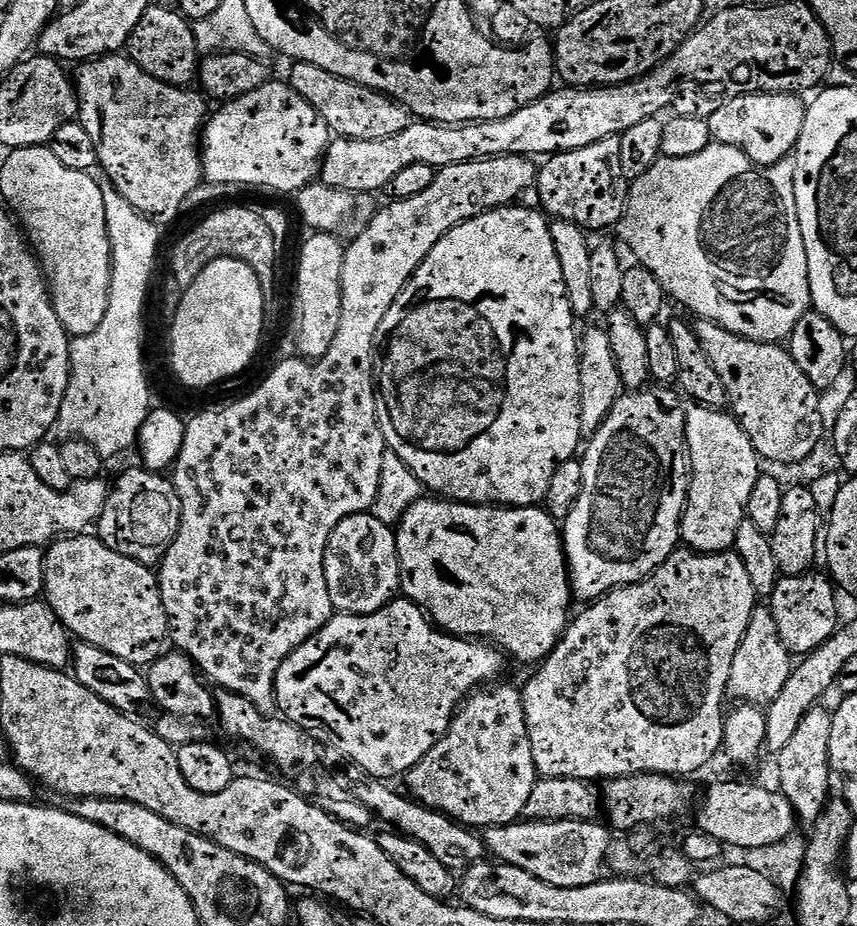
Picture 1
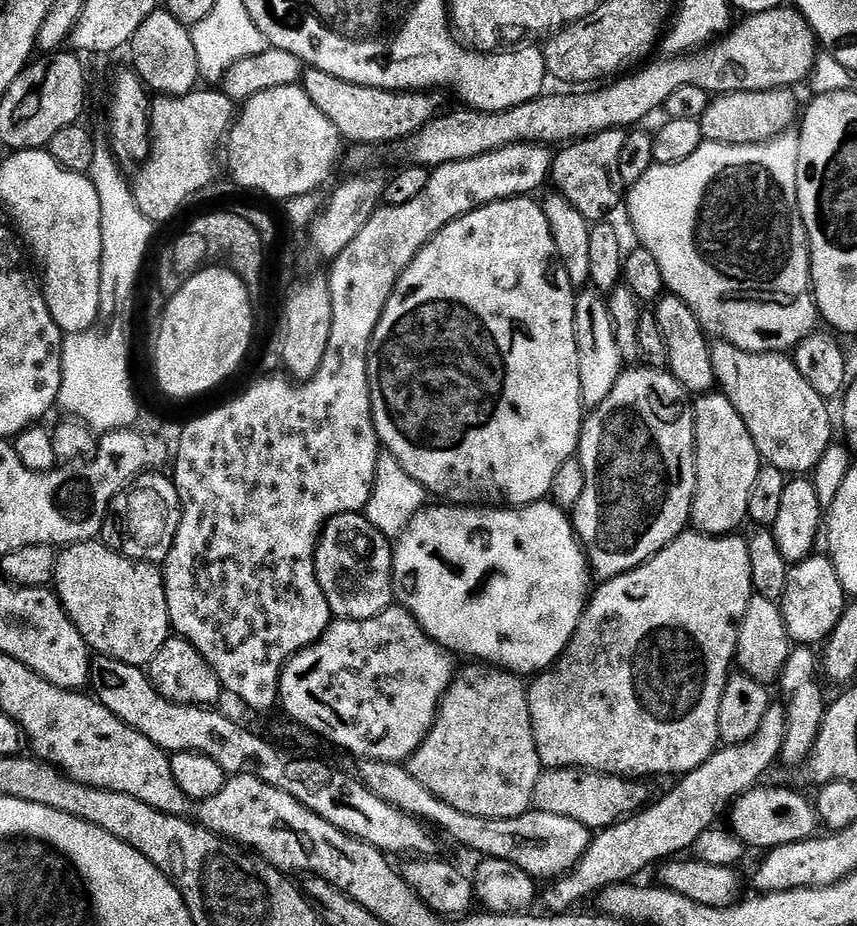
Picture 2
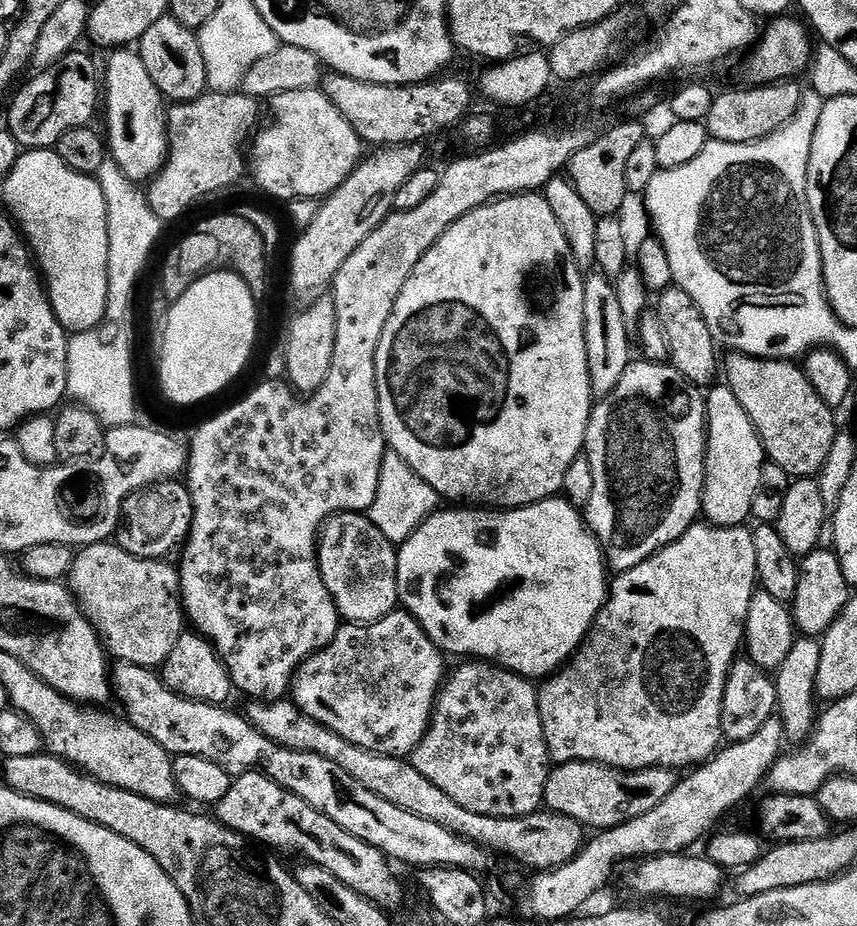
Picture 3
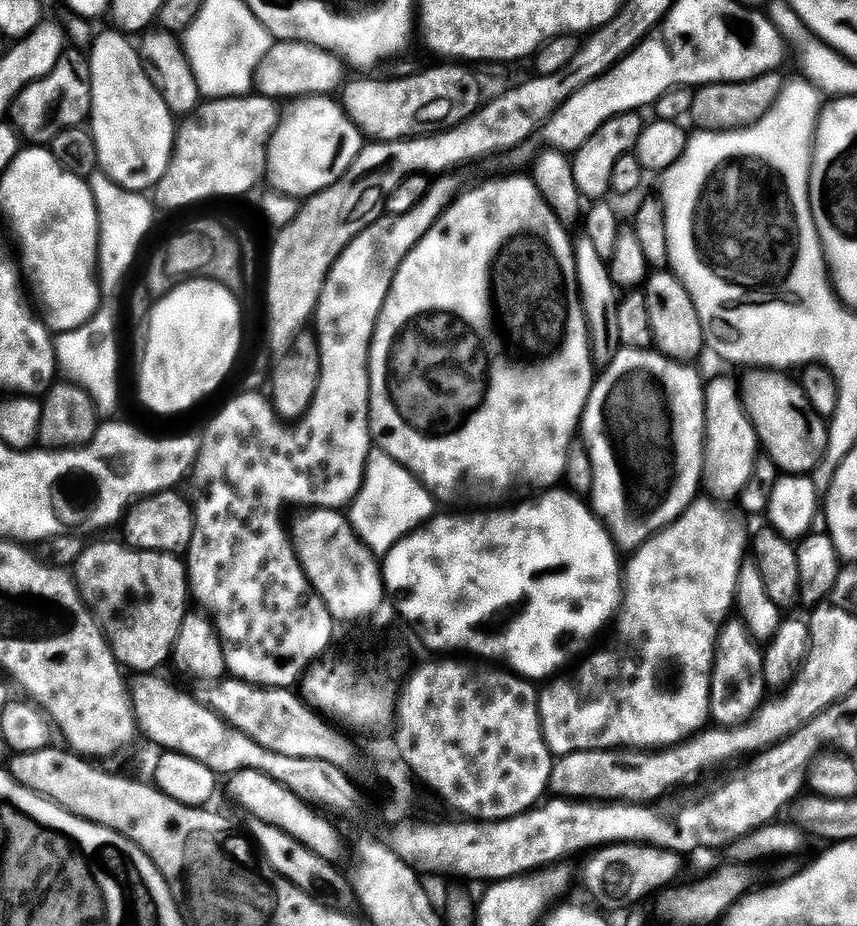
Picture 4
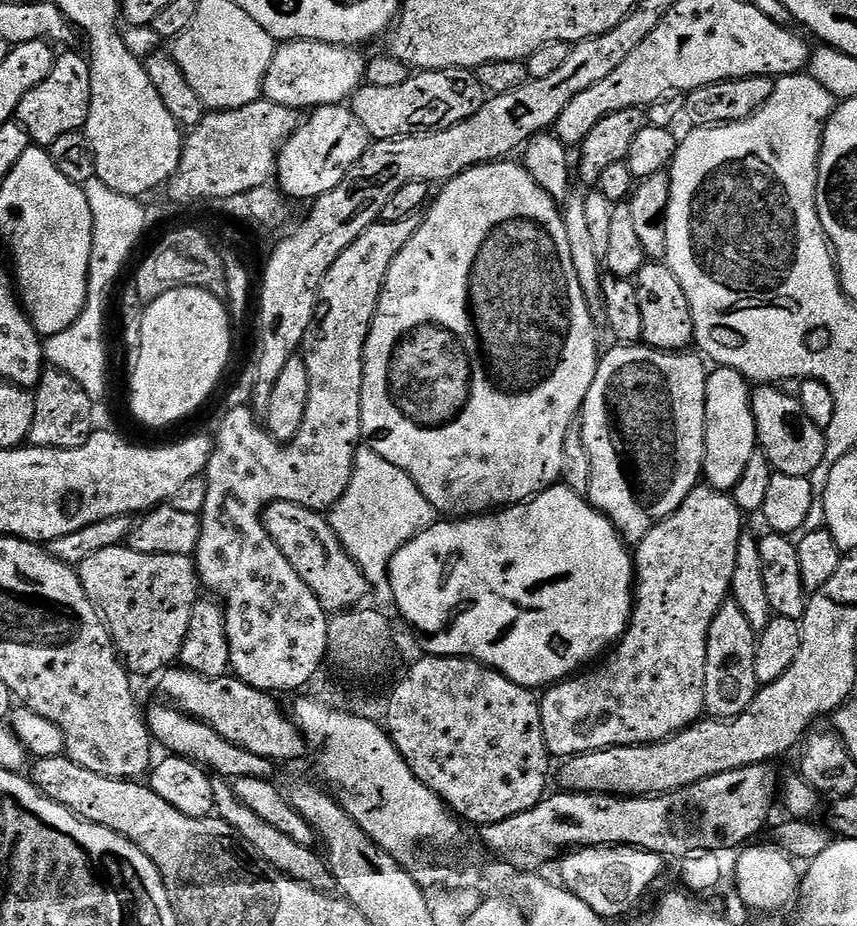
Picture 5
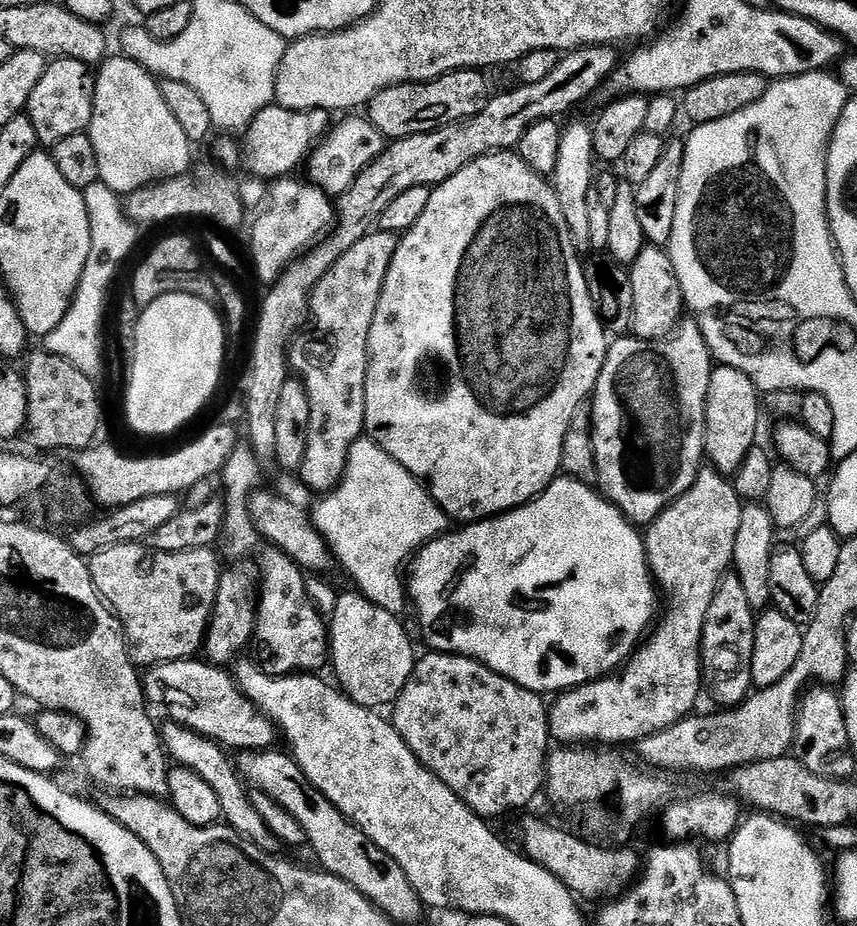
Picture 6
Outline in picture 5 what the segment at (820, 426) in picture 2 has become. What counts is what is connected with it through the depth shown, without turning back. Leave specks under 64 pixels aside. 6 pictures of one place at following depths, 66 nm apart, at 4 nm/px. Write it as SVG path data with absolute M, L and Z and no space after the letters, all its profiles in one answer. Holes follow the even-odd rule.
M764 382L752 388L752 413L756 423L756 442L759 451L781 476L807 476L825 464L825 429L817 426L806 414L799 395L783 392L783 387Z

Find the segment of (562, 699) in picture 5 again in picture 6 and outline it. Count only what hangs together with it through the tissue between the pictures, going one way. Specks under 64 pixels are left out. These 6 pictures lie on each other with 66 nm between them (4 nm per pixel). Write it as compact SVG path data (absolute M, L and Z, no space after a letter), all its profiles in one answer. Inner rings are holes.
M704 466L692 483L692 488L670 504L657 520L647 525L648 569L659 591L668 595L668 609L665 612L663 609L658 623L619 670L601 676L599 680L589 680L586 684L561 692L553 699L556 701L551 701L548 731L553 741L564 746L588 746L596 742L592 740L601 740L604 746L628 746L624 744L631 740L639 742L656 732L673 728L695 709L692 707L700 692L702 696L702 626L706 622L706 610L710 610L714 590L718 590L718 582L733 567L734 538L738 538L743 509L744 504L736 493L735 483L729 477L721 476L715 468Z

